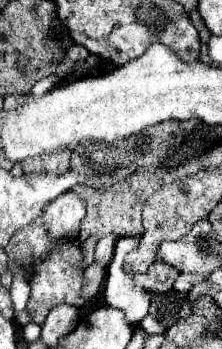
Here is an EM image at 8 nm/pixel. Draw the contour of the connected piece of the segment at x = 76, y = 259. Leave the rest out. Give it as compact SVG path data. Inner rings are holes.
M66 239L64 243L56 245L48 257L44 257L44 261L36 261L34 265L34 275L30 279L30 287L32 287L32 295L30 295L30 301L28 301L28 311L32 315L32 321L42 325L48 311L54 307L54 305L60 305L60 303L68 303L68 305L74 305L74 307L82 307L86 303L86 299L80 295L80 289L82 289L82 255L80 255L80 247L74 245L72 239Z

